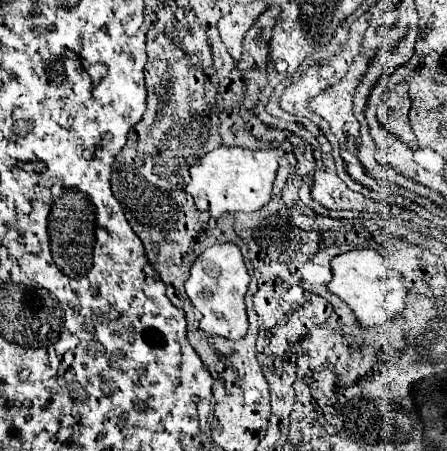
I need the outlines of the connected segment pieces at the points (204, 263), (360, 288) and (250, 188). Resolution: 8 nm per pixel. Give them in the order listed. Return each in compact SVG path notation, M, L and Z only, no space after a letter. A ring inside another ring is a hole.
M234 243L214 245L208 251L204 251L194 261L190 277L186 281L186 293L192 305L202 313L200 329L210 335L220 335L226 339L242 339L248 331L248 317L244 305L248 283L250 283L248 269L242 261L240 249Z
M360 249L360 253L342 253L330 261L332 281L328 283L328 291L340 297L356 315L356 323L362 329L376 327L380 323L392 321L406 307L406 289L402 277L392 271L386 259L372 249ZM362 277L362 281L360 281Z
M218 147L190 167L190 183L186 185L186 191L192 195L196 209L210 213L214 219L226 213L258 211L270 201L272 183L282 157L282 149L250 151L242 147Z

